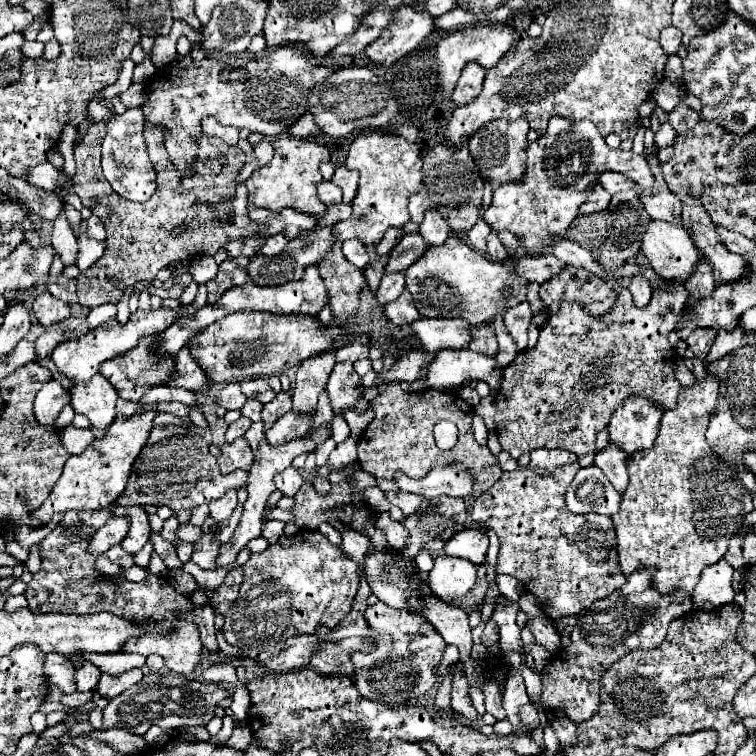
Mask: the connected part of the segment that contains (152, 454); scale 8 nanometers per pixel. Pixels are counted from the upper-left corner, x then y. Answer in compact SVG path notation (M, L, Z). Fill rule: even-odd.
M156 425L132 465L126 491L114 501L114 507L130 505L168 505L172 511L192 510L214 499L220 499L230 487L240 489L246 485L246 471L222 475L216 457L210 455L208 443L192 427ZM172 445L172 447L168 447Z

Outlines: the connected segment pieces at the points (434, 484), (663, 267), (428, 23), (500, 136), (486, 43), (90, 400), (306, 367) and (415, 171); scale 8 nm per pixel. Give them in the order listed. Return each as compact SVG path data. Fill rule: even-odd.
M450 463L446 467L432 469L424 479L410 479L404 473L398 473L394 481L400 485L400 491L416 493L422 497L468 497L472 493L474 477L470 469L462 463Z
M648 221L640 249L650 267L668 281L688 281L700 261L690 233L674 223Z
M398 7L394 11L394 23L382 31L382 35L370 43L364 51L368 61L376 65L392 65L406 53L418 47L418 43L434 31L432 17L428 13L414 13L410 7ZM402 45L408 45L406 49Z
M496 119L490 121L486 127L482 127L478 133L472 135L468 141L470 155L480 171L480 177L484 181L490 181L492 187L500 187L502 183L520 183L522 175L526 173L526 133L530 131L526 119L516 119L516 121L506 121L506 119Z
M480 25L480 27L464 29L464 31L450 33L450 35L442 37L438 47L436 47L436 59L438 59L438 65L440 65L438 81L440 81L442 91L446 91L448 95L454 91L454 85L460 77L460 71L462 71L464 63L476 61L484 69L492 69L510 51L514 41L516 41L516 27L514 25L496 25L496 27Z
M100 373L88 379L86 383L82 381L72 385L74 387L68 389L68 393L70 393L70 405L74 407L74 411L86 415L92 427L106 431L116 417L116 409L114 409L118 399L116 389Z
M326 351L326 355L312 355L298 365L296 383L292 389L292 409L310 413L316 409L318 395L326 387L328 375L336 363L336 351Z
M368 131L360 133L348 151L346 167L360 171L360 187L356 199L352 201L352 217L334 225L338 241L358 239L364 245L378 245L388 227L402 229L410 219L408 199L422 189L422 147L418 143L408 143L402 135Z

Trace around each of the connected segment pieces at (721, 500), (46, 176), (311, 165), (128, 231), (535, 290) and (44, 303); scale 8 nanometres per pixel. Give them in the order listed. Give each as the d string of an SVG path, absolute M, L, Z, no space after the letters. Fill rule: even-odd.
M706 375L704 381L694 381L694 385L680 391L676 409L662 415L654 447L650 451L638 451L628 457L630 483L622 495L620 511L612 515L618 539L620 567L626 577L638 567L658 567L658 573L654 575L654 587L662 593L670 593L674 589L686 589L692 593L702 569L718 563L728 549L728 539L740 531L744 521L740 511L754 511L752 495L742 485L738 473L710 449L704 437L716 405L718 379L714 375Z
M46 161L46 163L40 163L38 167L30 169L30 173L28 173L28 183L38 185L38 187L42 187L42 189L46 189L46 191L58 191L58 193L68 195L66 189L60 189L60 187L58 187L58 179L60 179L60 177L62 177L62 171L56 169L50 161Z
M290 135L278 137L274 143L274 157L268 165L254 171L254 175L246 181L246 187L250 191L250 205L252 207L266 207L274 213L282 211L284 207L292 207L296 211L316 215L316 219L322 219L326 213L326 205L316 195L316 185L322 183L320 165L330 161L330 151L326 145L320 145L312 139L296 139Z
M94 123L86 137L76 145L76 175L74 175L74 191L82 199L86 207L92 209L96 217L102 219L106 227L106 251L104 255L78 279L78 303L84 307L96 307L102 303L118 303L124 289L134 285L140 279L152 281L162 267L170 267L180 259L194 259L198 255L214 255L226 241L252 237L256 235L256 225L250 229L234 227L230 219L236 175L244 165L244 153L236 145L226 145L218 137L200 135L198 139L198 161L192 167L192 177L184 177L168 159L164 149L166 129L146 123L144 135L150 153L150 161L158 175L156 193L146 203L132 203L114 193L108 181L102 175L98 147L106 135L104 123ZM222 175L232 175L222 177Z
M533 282L532 285L530 285L530 289L528 289L528 303L530 303L530 307L534 309L534 313L540 313L540 311L544 309L544 305L542 305L542 301L540 301L539 289L540 284L536 282Z
M48 291L34 299L34 315L40 325L48 327L70 317L70 305L52 297Z

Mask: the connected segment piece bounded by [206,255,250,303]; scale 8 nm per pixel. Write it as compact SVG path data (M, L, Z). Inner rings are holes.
M228 257L220 267L214 281L208 281L208 303L216 303L230 287L244 285L248 281L248 261L250 257Z

